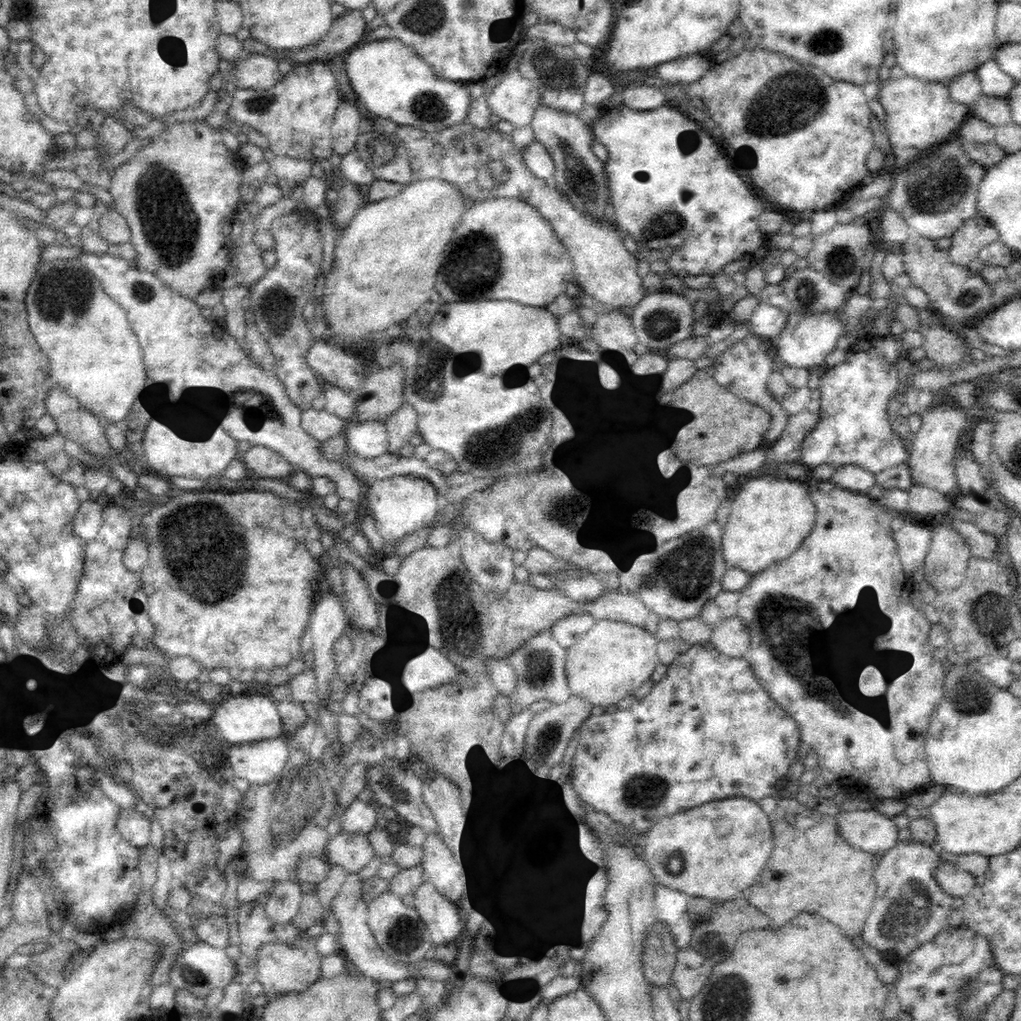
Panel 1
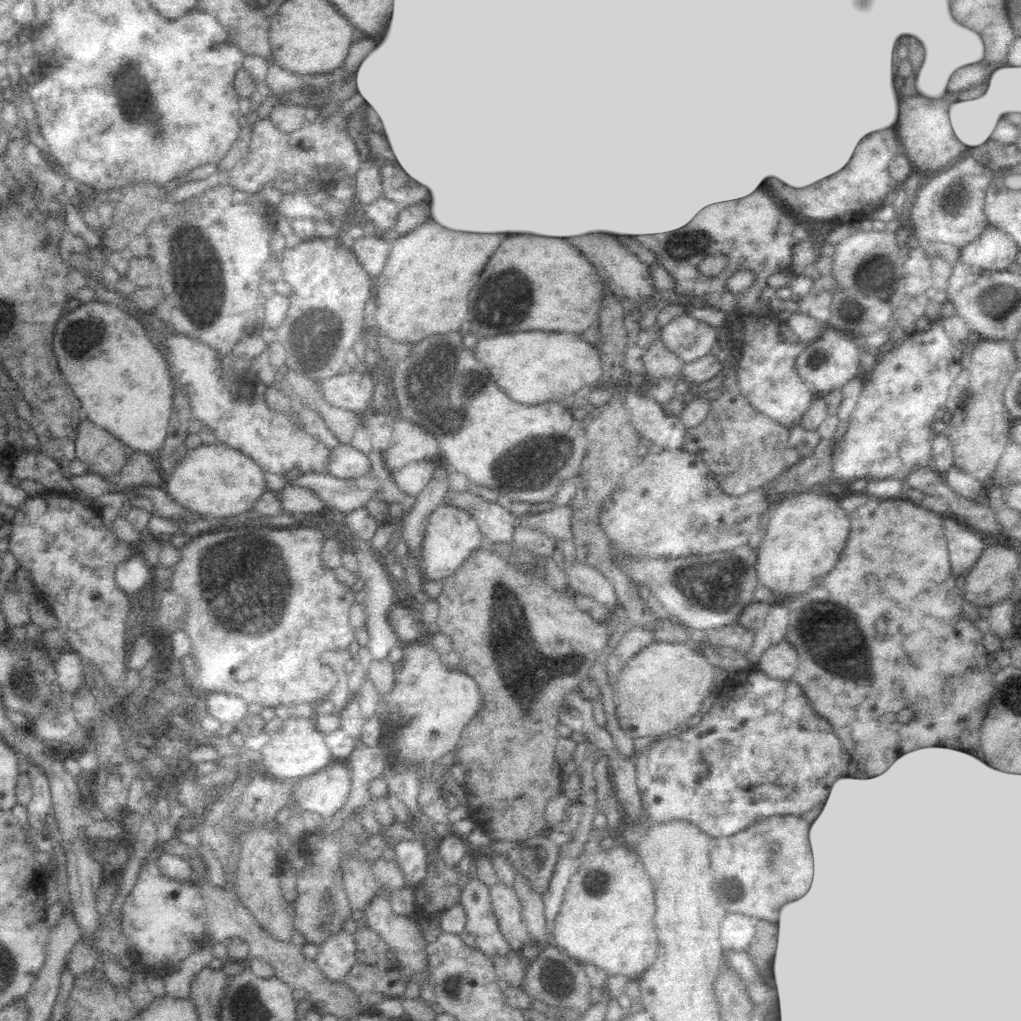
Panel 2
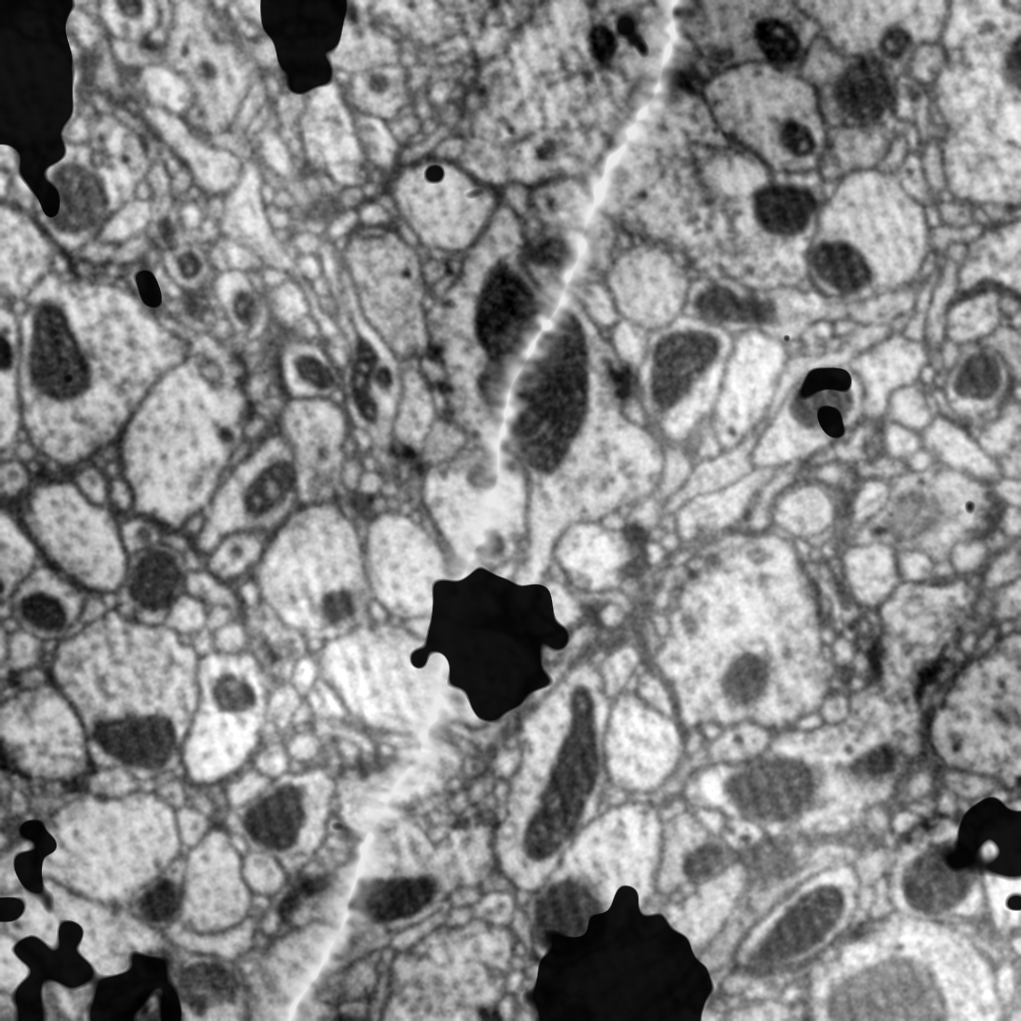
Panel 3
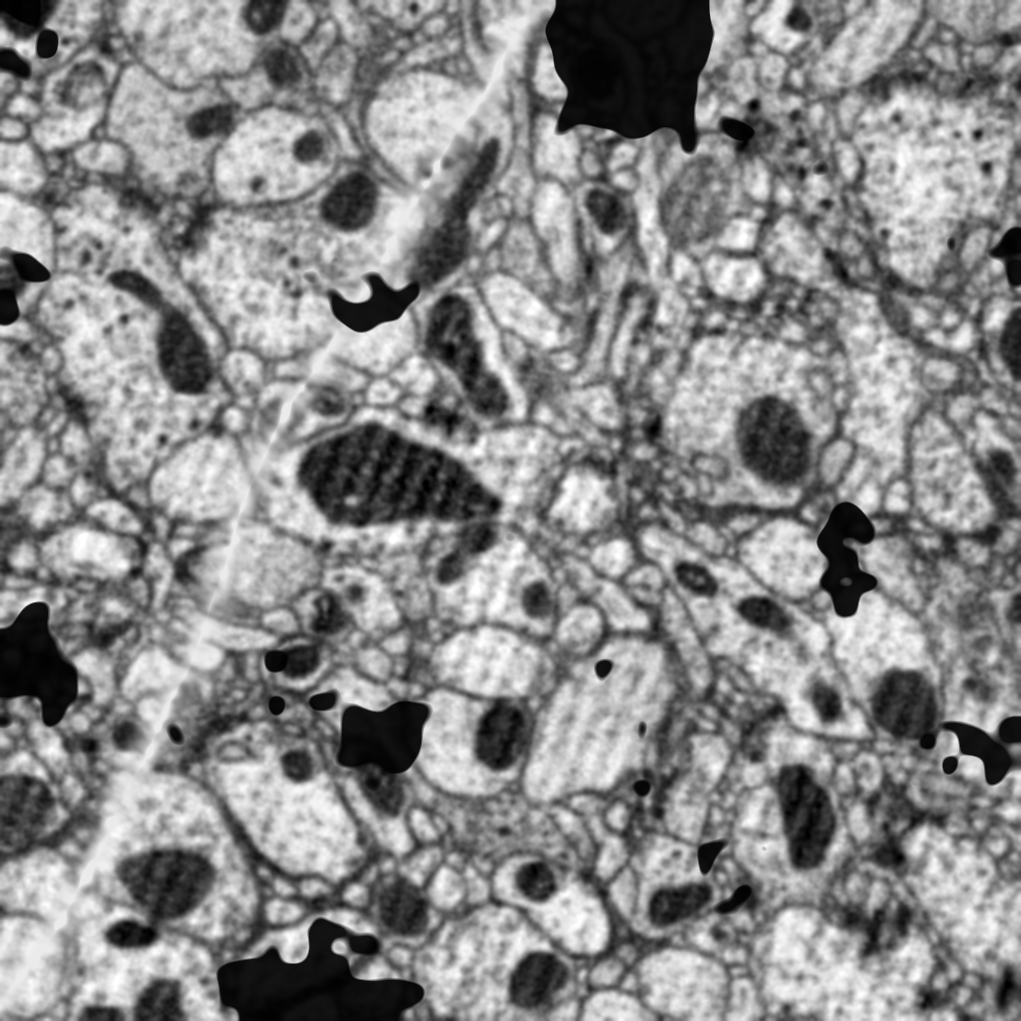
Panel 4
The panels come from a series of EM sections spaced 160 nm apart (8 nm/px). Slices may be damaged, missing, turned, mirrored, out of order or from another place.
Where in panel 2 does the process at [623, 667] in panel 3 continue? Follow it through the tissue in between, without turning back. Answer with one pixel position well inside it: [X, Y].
[296, 499]

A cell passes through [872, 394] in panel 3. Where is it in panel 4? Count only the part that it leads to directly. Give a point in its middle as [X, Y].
[556, 147]

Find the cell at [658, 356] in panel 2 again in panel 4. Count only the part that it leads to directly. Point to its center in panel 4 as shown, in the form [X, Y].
[377, 665]

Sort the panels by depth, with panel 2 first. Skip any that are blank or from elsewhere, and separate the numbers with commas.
2, 1, 4, 3

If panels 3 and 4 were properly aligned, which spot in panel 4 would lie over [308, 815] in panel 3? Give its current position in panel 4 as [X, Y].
[674, 871]

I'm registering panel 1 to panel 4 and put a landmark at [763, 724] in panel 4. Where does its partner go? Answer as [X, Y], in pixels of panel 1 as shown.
[210, 275]

